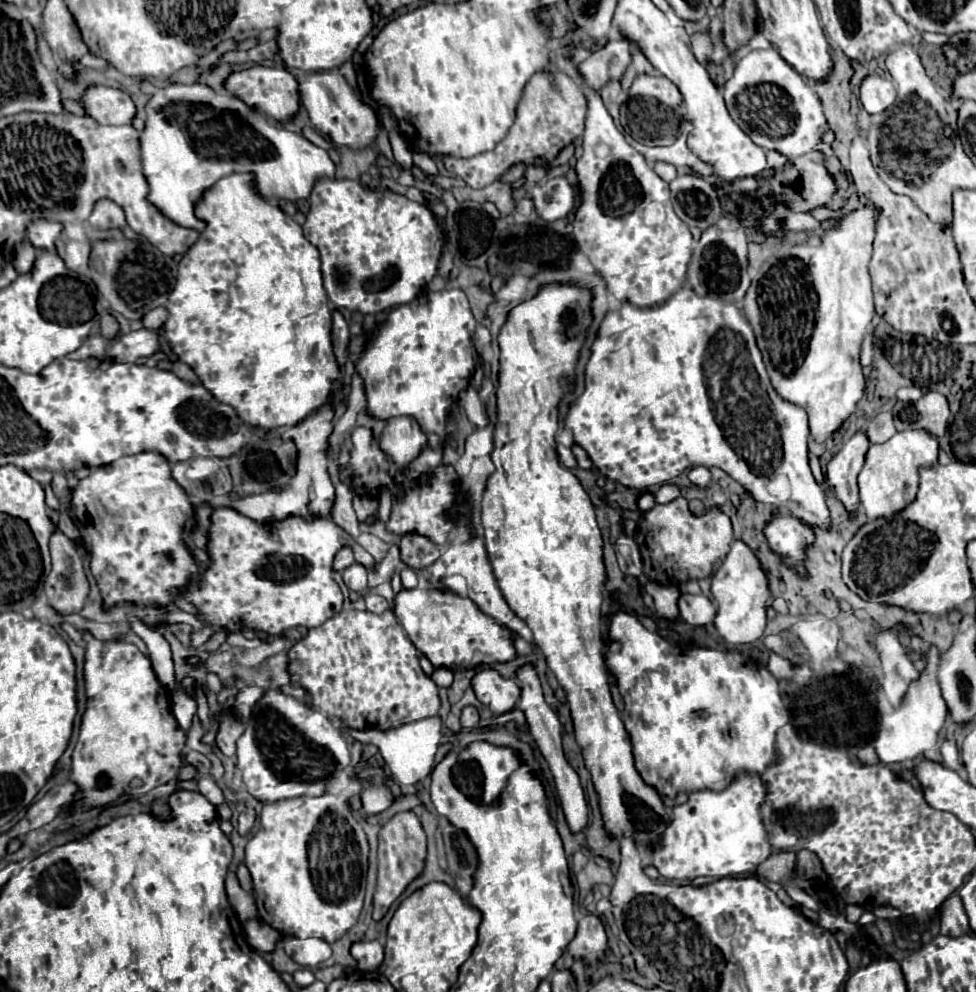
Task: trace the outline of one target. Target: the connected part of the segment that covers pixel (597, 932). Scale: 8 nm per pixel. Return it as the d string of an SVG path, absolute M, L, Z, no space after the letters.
M591 914L583 916L579 920L577 934L569 944L569 952L573 954L573 958L583 958L587 964L595 964L603 956L605 948L607 948L607 934L601 920Z

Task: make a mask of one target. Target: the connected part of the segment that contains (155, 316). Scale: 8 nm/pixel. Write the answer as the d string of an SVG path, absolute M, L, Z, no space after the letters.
M155 308L149 314L145 314L143 326L149 328L149 330L153 330L153 332L157 332L165 324L165 318L167 318L167 310L165 308Z

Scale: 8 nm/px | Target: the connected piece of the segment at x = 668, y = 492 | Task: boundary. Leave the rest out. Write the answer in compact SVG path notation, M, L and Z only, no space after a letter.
M663 484L663 486L659 488L659 492L655 494L655 502L667 504L667 502L673 502L677 496L679 496L679 488L677 488L677 486L673 486L673 484Z

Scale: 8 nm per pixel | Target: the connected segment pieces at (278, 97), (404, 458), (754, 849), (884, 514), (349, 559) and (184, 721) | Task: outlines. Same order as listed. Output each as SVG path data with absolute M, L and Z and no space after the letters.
M253 66L243 72L235 72L225 82L231 94L237 94L245 104L265 112L267 116L275 118L277 122L291 122L301 108L301 94L297 90L295 76L285 68L267 68L267 66Z
M397 416L389 418L381 434L381 450L399 466L407 468L427 446L427 434L417 426L415 418Z
M741 772L725 790L697 790L689 794L685 804L673 806L671 822L661 834L661 842L651 848L651 866L667 880L693 880L697 876L739 876L753 872L773 852L765 822L761 818L761 802L767 786L759 774Z
M925 430L897 432L887 442L873 444L867 450L867 460L859 474L859 498L869 520L891 518L893 514L909 506L919 490L919 468L929 468L937 464L937 452L937 438L933 438Z
M343 548L343 550L339 550L337 556L335 556L333 570L335 570L335 572L341 572L341 570L353 566L353 562L355 562L355 560L353 560L353 552L351 552L351 548Z
M177 688L173 694L171 694L172 713L179 722L179 728L183 732L189 730L191 726L191 718L197 710L197 702L191 694L187 694L183 688Z

